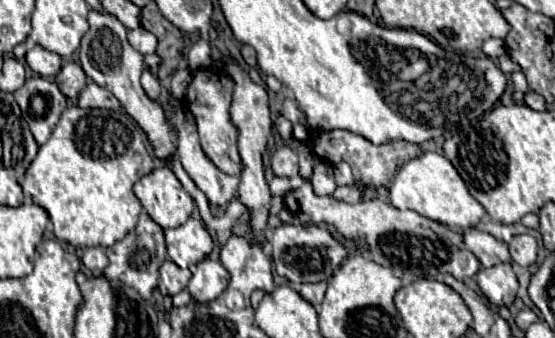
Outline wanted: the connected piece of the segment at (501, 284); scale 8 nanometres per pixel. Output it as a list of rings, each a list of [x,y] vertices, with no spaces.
[[[499,263],[489,269],[481,269],[477,273],[477,285],[481,293],[489,299],[493,305],[511,305],[517,297],[517,277],[511,267],[511,263]]]

